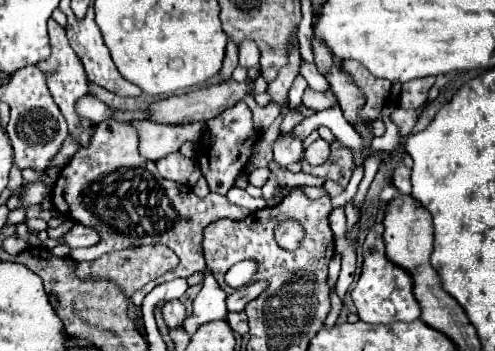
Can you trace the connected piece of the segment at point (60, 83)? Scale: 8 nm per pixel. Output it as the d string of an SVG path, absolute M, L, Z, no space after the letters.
M54 18L48 20L48 32L50 32L50 46L52 46L52 54L48 60L44 62L38 62L36 66L46 74L46 80L48 80L48 88L50 88L50 94L54 98L54 102L58 104L58 108L62 110L66 122L68 122L68 128L72 132L72 136L82 144L86 146L90 136L94 134L94 124L92 122L82 122L80 116L76 114L74 110L74 102L84 96L88 92L88 78L86 78L86 72L84 72L84 66L80 64L76 52L72 50L68 38L66 38L66 30L54 22Z

